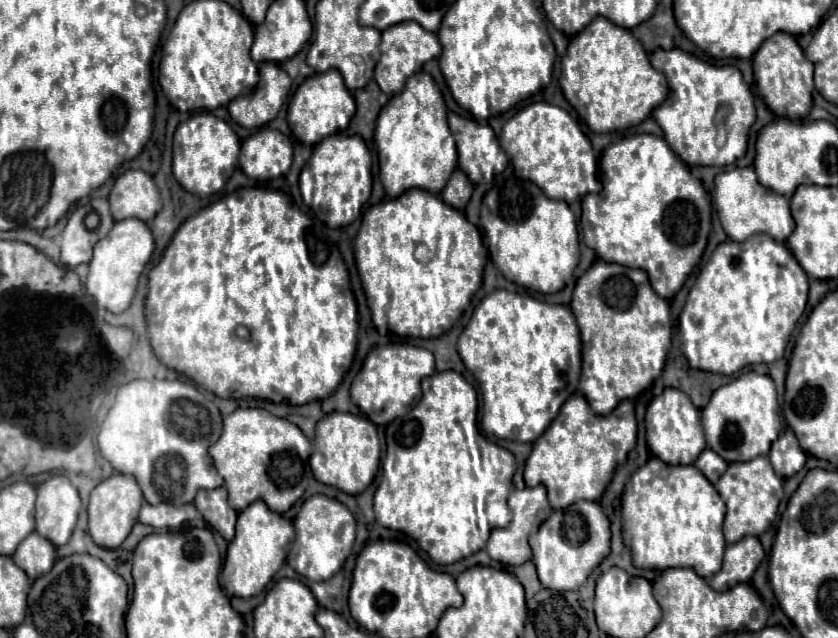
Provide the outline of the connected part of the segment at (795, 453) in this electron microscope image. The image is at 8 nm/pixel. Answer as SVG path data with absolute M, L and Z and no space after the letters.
M787 429L773 443L773 447L769 451L769 461L773 465L773 471L777 471L777 475L781 479L785 479L785 477L791 477L791 475L799 473L805 467L807 453L799 447L799 441L793 435L793 431Z

